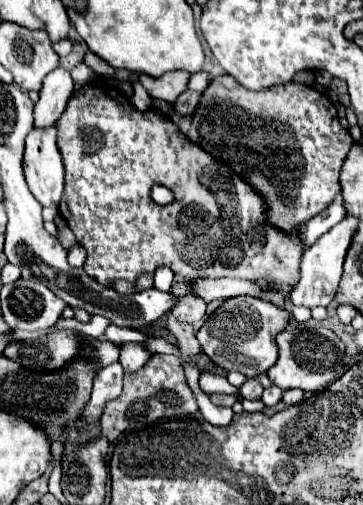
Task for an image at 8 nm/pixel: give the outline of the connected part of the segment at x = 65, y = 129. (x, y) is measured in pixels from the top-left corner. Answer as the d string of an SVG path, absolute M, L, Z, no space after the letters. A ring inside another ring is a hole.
M105 84L105 86L85 86L83 90L75 90L75 94L71 96L71 102L67 104L67 110L59 118L57 126L59 126L59 150L63 152L63 162L65 162L65 192L63 192L63 202L59 204L59 214L67 220L77 242L87 250L87 260L85 260L83 270L91 278L95 278L103 286L111 286L117 292L129 294L133 290L133 284L139 274L155 272L157 266L165 264L175 272L175 278L179 278L179 280L231 276L231 278L251 278L255 282L263 280L269 286L279 282L279 286L283 286L283 294L289 296L291 286L297 282L299 262L301 262L301 254L303 254L303 250L299 250L299 234L291 234L291 238L283 238L283 234L279 234L279 230L275 230L269 222L263 222L263 202L259 202L259 194L255 194L255 190L251 190L251 186L247 186L241 178L235 178L235 174L231 176L231 170L221 166L221 162L213 162L213 158L207 152L197 150L197 146L193 142L187 142L187 138L183 138L179 134L179 130L175 130L175 124L169 118L161 116L155 110L137 112L133 108L133 104L129 102L129 98L123 96L123 92L119 92L115 86ZM153 184L167 186L173 192L175 200L169 206L155 204L149 196L149 190Z

